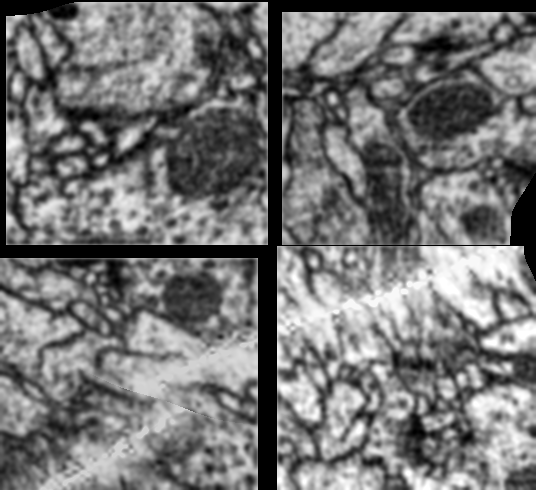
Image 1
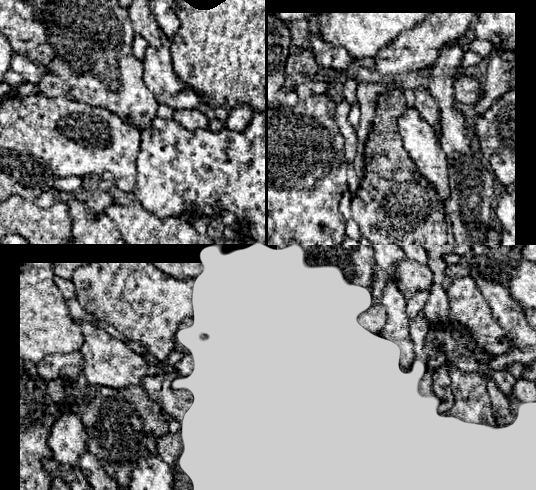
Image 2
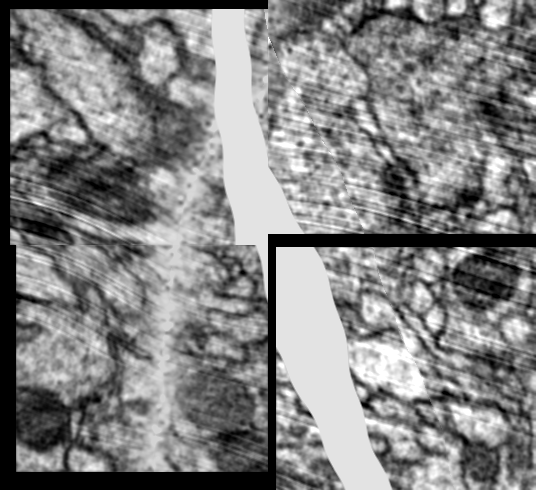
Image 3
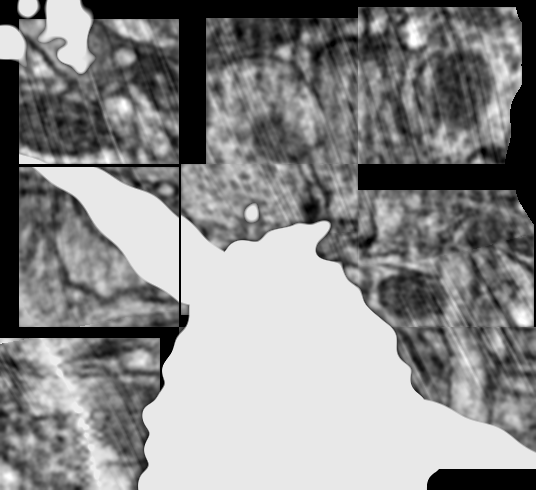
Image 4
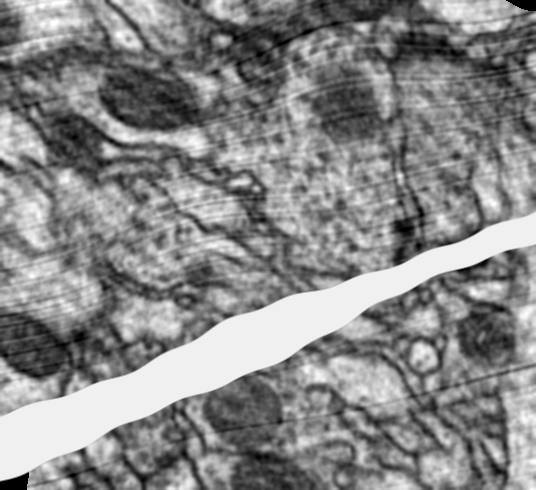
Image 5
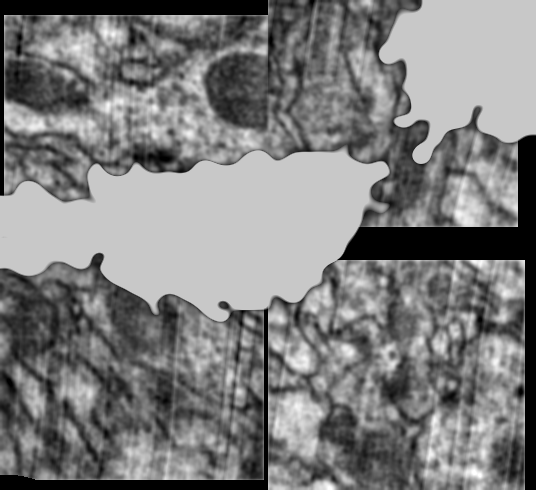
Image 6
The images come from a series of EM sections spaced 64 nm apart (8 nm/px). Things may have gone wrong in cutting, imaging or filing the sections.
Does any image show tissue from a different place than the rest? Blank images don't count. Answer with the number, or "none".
none

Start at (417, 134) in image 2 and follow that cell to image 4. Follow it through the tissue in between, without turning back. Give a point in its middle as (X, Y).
(389, 213)

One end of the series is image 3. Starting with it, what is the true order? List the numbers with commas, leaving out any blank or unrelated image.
3, 4, 5, 6, 1, 2

